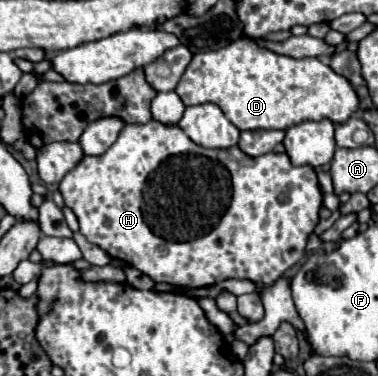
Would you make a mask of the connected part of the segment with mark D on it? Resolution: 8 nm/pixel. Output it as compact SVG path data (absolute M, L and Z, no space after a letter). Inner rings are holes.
M240 38L216 52L198 52L194 54L190 66L186 68L184 76L176 86L176 94L186 106L214 102L226 114L226 118L238 130L288 130L294 124L306 120L322 120L328 118L334 124L344 124L356 110L358 110L358 96L350 82L336 74L328 64L318 58L304 58L296 60L290 56L280 56L260 48L250 38Z

